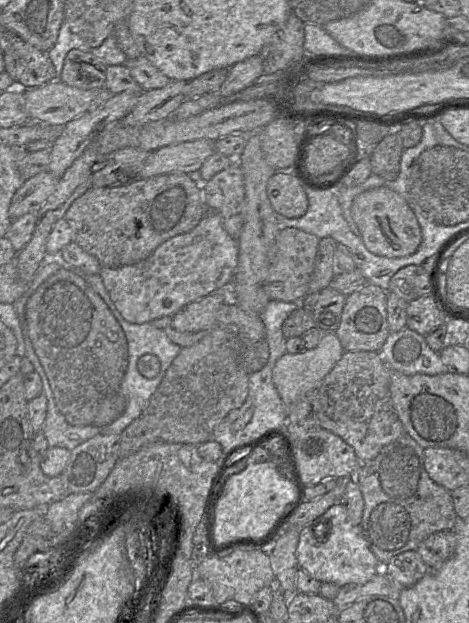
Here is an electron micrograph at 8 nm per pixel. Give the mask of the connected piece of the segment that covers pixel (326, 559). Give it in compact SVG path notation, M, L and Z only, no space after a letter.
M343 503L334 504L301 530L296 558L299 568L311 577L339 587L364 584L382 570L382 565L371 551L361 525L353 523Z

